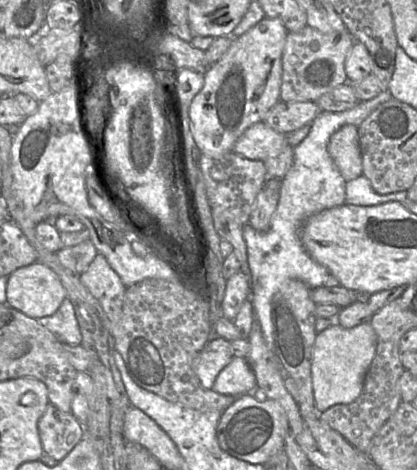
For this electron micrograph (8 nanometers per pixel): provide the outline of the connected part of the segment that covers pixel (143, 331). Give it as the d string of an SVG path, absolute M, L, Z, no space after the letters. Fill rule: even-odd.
M148 278L126 288L121 318L113 326L112 342L113 349L121 354L129 375L143 389L187 408L201 412L223 412L239 396L223 395L212 389L204 389L193 370L193 361L213 336L215 334L210 321L207 295L192 286L185 288L179 281Z

